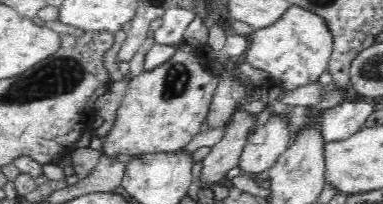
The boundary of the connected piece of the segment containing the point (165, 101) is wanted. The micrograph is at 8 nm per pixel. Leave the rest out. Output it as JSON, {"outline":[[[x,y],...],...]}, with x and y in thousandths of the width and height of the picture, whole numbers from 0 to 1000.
{"outline":[[[478,211],[431,309],[337,397],[326,471],[300,544],[300,603],[266,686],[264,755],[300,784],[311,760],[436,755],[473,735],[525,647],[525,588],[569,407],[569,382],[527,319],[509,225]]]}

